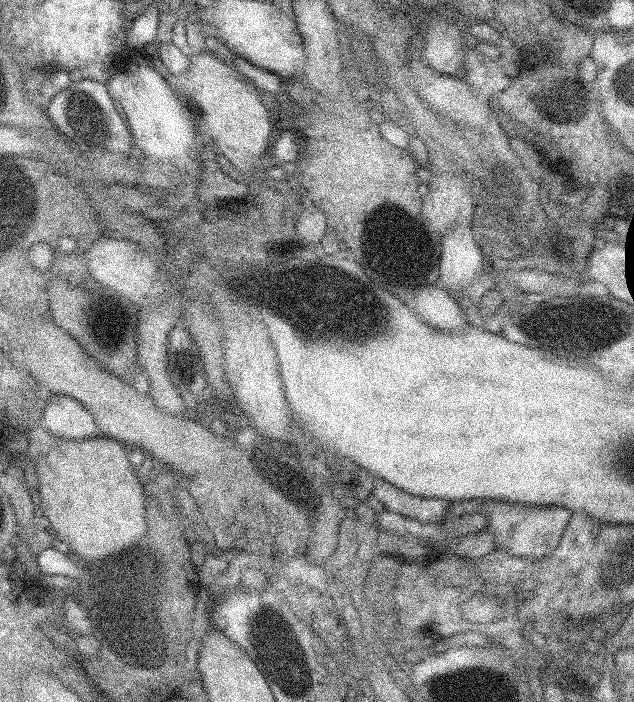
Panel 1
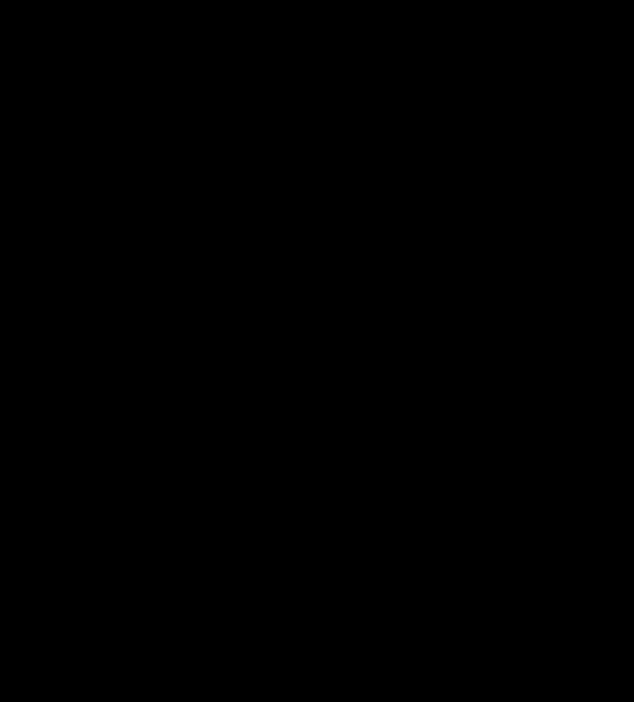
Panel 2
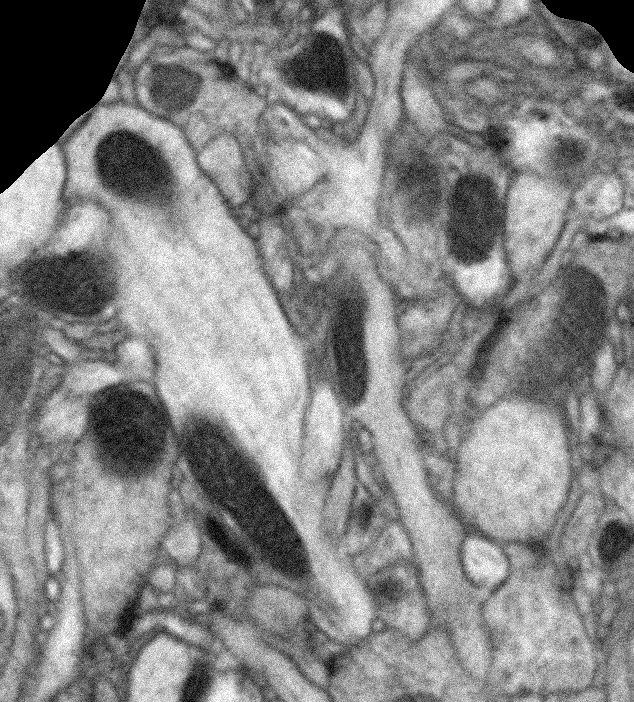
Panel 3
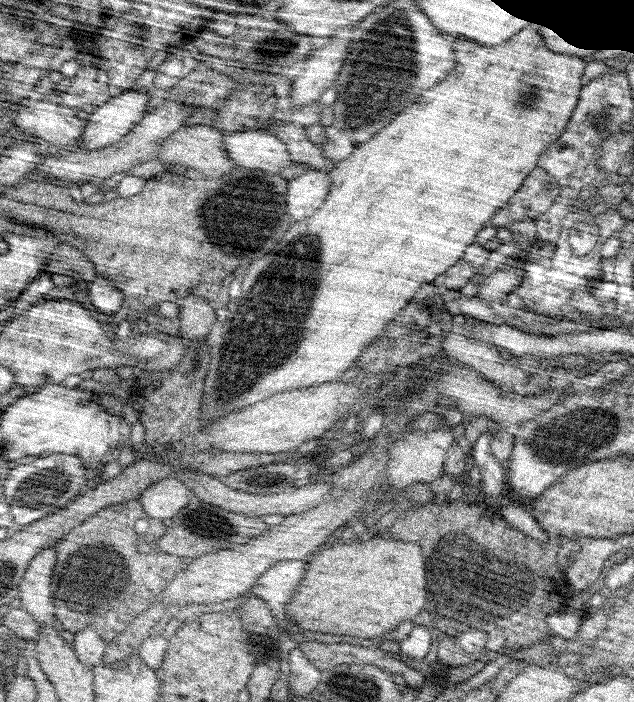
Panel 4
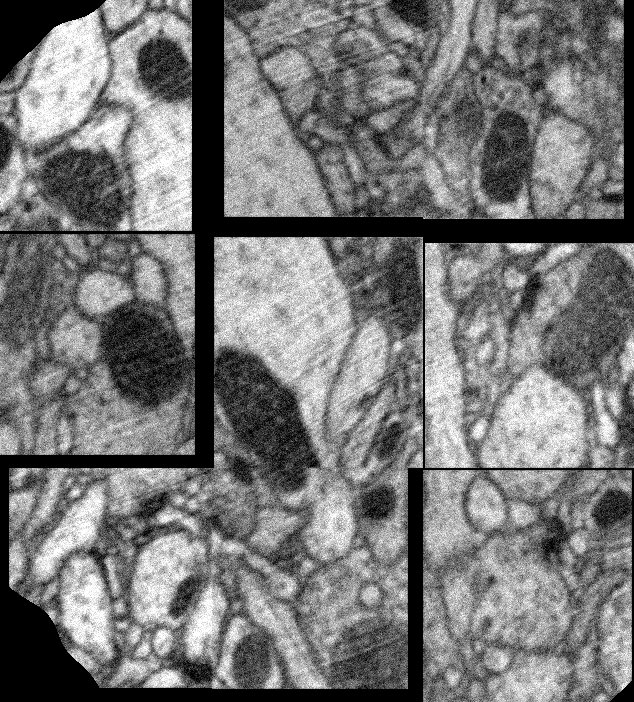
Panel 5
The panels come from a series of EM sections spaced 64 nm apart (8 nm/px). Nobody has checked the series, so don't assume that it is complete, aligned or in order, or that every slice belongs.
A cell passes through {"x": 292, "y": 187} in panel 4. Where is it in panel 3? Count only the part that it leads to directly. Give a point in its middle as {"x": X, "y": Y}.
{"x": 134, "y": 352}

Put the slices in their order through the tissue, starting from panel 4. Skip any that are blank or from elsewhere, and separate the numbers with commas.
4, 1, 5, 3

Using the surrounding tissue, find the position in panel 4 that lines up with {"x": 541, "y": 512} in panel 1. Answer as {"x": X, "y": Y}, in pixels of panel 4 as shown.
{"x": 524, "y": 188}

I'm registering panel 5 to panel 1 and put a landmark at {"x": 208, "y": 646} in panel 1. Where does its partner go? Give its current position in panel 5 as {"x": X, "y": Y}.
{"x": 552, "y": 207}

